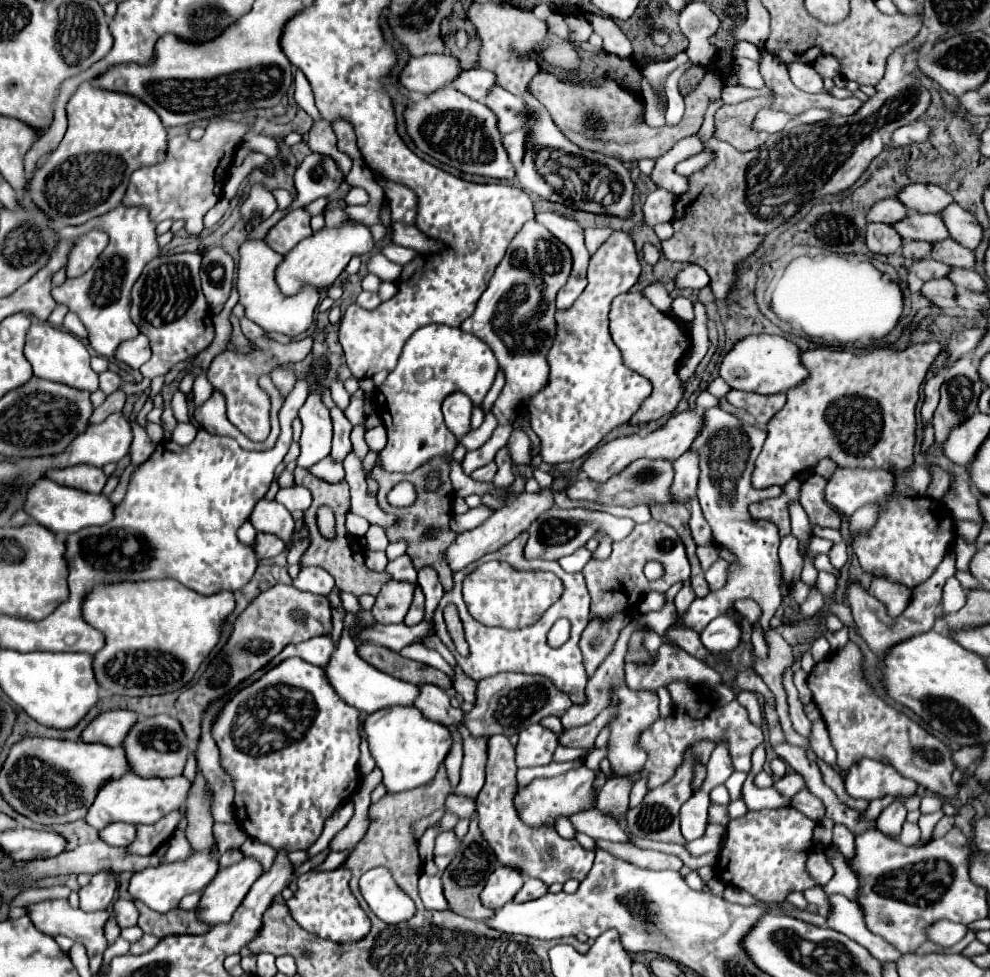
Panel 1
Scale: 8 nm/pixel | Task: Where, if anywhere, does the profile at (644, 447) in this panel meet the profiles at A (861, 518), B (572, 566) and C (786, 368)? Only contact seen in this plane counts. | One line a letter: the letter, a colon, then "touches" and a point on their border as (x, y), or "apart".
A: apart
B: apart
C: apart

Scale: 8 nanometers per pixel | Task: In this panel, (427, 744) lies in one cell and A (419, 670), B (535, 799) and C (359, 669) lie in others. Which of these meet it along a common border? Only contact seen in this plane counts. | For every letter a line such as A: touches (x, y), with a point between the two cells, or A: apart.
A: apart
B: apart
C: touches (390, 706)

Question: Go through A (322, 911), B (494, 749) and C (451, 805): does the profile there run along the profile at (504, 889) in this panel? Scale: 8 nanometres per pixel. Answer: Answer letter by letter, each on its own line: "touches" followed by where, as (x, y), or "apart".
A: apart
B: touches (514, 868)
C: apart

